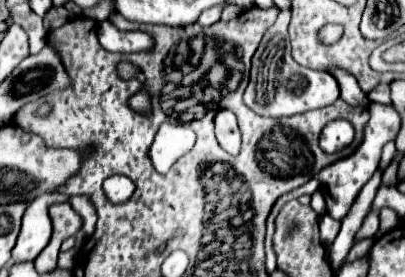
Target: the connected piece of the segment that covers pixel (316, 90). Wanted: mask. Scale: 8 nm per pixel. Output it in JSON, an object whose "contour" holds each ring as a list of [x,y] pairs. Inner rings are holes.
{"contour":[[[285,52],[283,66],[279,70],[279,86],[275,90],[275,96],[269,104],[259,102],[263,98],[265,96],[257,94],[257,82],[249,82],[249,88],[243,94],[243,102],[253,112],[257,112],[261,116],[295,116],[295,114],[307,112],[307,110],[315,110],[315,108],[323,108],[323,106],[333,104],[333,100],[339,98],[339,84],[329,72],[317,72],[311,68],[303,68],[291,58],[291,52]]]}

